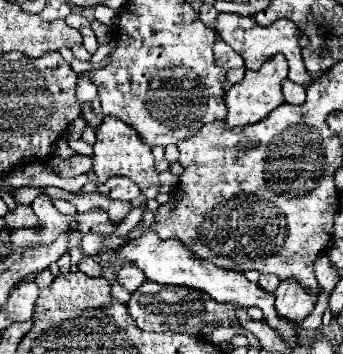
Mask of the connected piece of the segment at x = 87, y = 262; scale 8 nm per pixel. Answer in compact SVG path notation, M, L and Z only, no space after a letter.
M82 256L82 262L78 264L78 268L88 276L102 276L102 266L92 256Z

